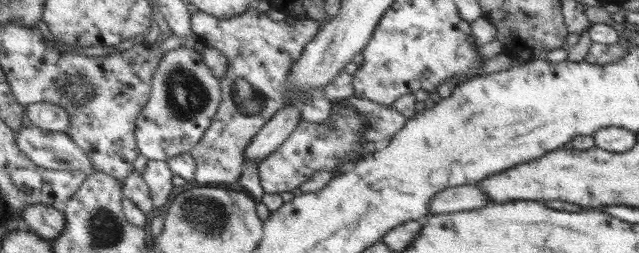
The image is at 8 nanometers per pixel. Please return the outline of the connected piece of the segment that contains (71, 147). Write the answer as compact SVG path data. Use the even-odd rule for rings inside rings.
M34 124L16 130L18 146L47 170L79 172L90 176L96 172L89 154L74 142L68 132L45 130Z

